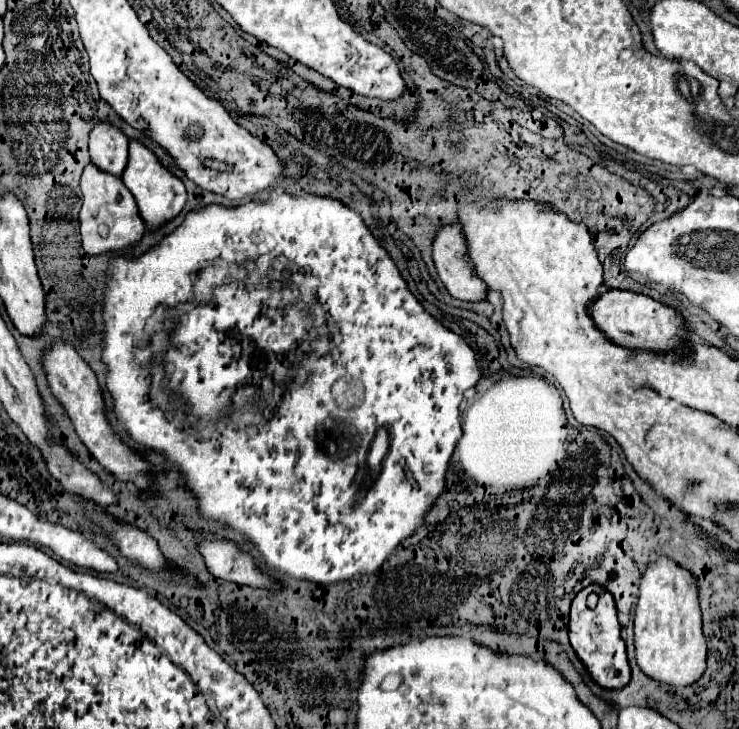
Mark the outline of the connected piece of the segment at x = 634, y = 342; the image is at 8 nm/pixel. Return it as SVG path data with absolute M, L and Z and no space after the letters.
M627 290L603 292L601 298L591 302L589 316L605 338L609 338L617 346L625 346L625 348L673 350L675 346L679 346L687 338L685 324L673 308L659 304L649 296L627 292Z

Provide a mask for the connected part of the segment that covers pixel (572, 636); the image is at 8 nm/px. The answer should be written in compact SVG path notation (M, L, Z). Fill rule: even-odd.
M589 584L587 588L583 588L573 604L571 604L571 620L569 620L569 640L571 646L575 648L579 660L587 666L589 674L593 676L593 680L597 684L601 684L603 688L623 688L629 680L631 680L631 668L629 668L629 660L627 660L627 648L625 648L625 640L621 638L621 622L617 618L617 606L613 600L613 594L607 592L603 586L595 586ZM591 592L599 594L599 604L597 608L589 608L587 606L587 596Z

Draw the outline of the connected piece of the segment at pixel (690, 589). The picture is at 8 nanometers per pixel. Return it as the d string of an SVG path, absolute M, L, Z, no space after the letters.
M667 556L647 566L635 608L635 658L639 668L657 682L687 686L705 672L707 644L701 632L697 576Z

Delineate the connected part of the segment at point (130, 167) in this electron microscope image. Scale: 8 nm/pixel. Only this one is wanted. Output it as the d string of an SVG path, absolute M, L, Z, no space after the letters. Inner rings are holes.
M129 140L129 162L123 172L123 182L133 192L139 214L151 230L161 226L165 220L177 216L185 206L187 194L183 182L167 166L163 166L163 162L157 158L153 150L143 146L139 140Z

